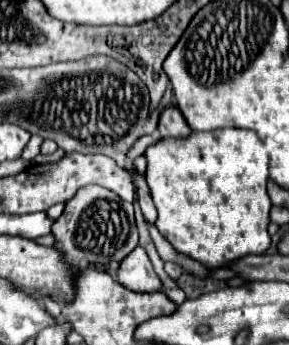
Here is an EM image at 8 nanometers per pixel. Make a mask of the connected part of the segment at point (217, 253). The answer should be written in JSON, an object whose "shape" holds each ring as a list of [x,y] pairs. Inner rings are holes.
{"shape":[[[225,127],[219,131],[191,131],[185,139],[157,139],[145,149],[145,179],[157,207],[157,229],[175,251],[197,259],[207,267],[223,267],[243,255],[261,255],[271,237],[267,233],[271,201],[267,195],[267,155],[255,131]]]}

